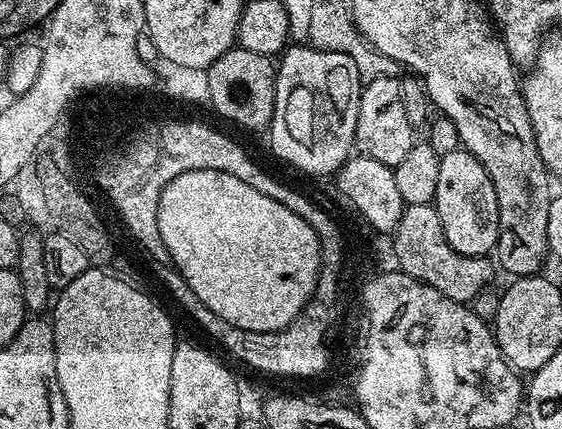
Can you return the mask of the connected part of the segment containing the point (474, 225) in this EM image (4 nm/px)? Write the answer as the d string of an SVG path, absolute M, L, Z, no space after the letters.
M462 148L440 157L439 162L441 167L433 205L441 220L443 234L450 246L462 255L486 257L494 251L499 238L497 196L491 177L480 161Z

